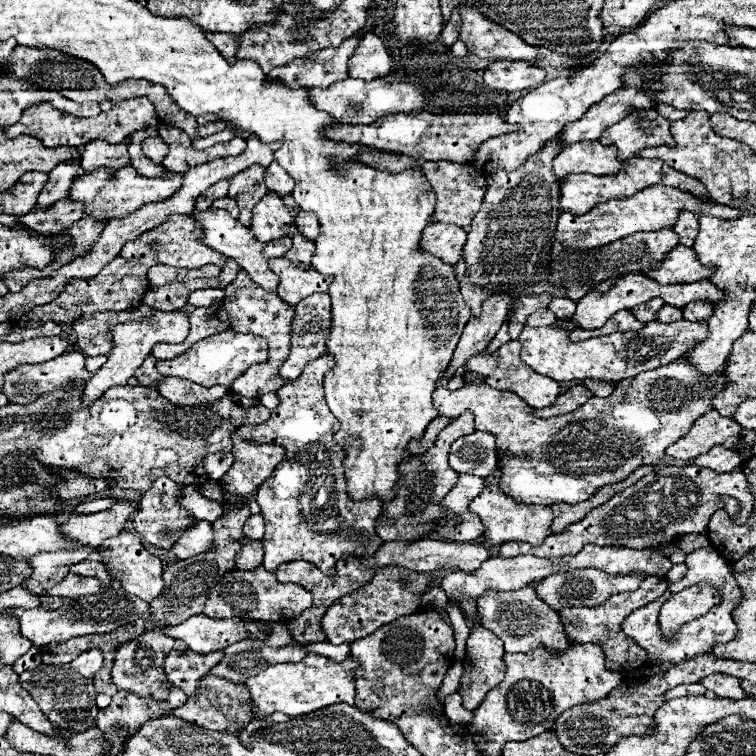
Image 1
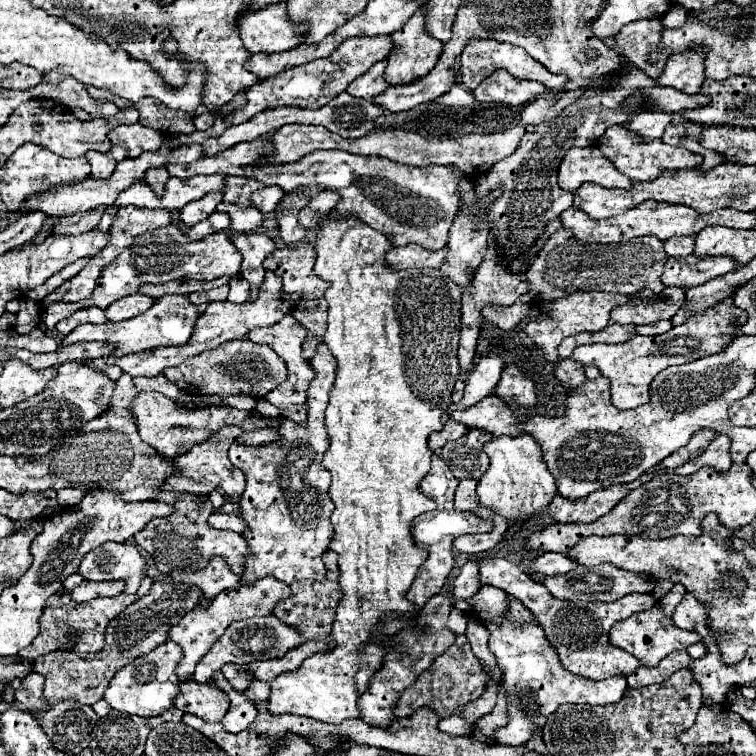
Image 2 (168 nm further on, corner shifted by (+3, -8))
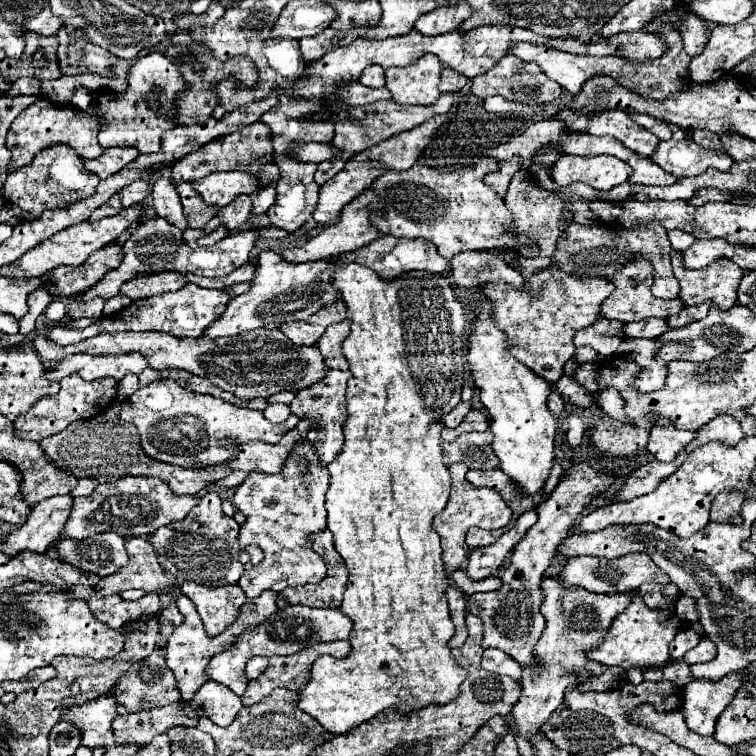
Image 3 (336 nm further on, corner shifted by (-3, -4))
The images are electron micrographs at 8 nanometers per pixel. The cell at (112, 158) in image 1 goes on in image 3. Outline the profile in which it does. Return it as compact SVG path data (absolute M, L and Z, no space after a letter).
M107 148L103 156L95 160L85 160L85 168L103 180L125 168L129 162L133 162L137 154L139 152L135 148Z

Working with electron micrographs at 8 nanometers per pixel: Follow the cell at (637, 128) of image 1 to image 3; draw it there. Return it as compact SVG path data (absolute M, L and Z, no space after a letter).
M677 128L671 136L671 140L661 142L657 152L651 156L655 164L659 164L665 172L675 174L677 178L683 176L699 176L707 168L717 168L719 172L727 172L731 168L733 160L715 150L707 150L693 142L691 130Z

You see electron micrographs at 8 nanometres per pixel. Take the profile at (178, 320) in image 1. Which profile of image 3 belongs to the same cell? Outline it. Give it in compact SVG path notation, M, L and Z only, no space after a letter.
M185 284L175 294L165 292L159 296L145 298L145 300L135 300L127 308L123 308L123 312L119 312L119 316L103 318L83 330L67 328L65 324L59 322L49 328L49 338L63 346L81 342L83 338L89 338L89 336L95 336L101 332L121 332L121 330L157 330L157 332L167 332L167 334L179 336L179 338L197 338L211 326L211 322L215 322L223 314L223 308L227 308L229 300L231 300L231 294L227 290L207 290L197 284Z

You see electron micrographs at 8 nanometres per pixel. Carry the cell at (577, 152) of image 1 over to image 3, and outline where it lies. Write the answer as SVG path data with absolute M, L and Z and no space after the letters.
M561 154L551 168L551 178L557 186L569 186L573 182L591 184L597 190L611 190L631 176L631 166L615 156L571 156Z

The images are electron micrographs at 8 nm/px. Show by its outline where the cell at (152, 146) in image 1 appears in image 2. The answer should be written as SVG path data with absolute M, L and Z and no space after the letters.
M151 168L149 172L145 172L145 180L149 180L151 188L153 188L157 194L163 192L163 186L165 186L167 178L169 178L169 172L167 172L165 168Z

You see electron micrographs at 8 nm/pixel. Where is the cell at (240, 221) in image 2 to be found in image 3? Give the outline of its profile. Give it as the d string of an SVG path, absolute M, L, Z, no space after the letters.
M237 196L231 204L227 204L225 208L221 208L219 214L215 218L211 218L209 224L203 230L205 232L213 232L219 226L235 230L243 222L247 222L249 216L251 216L251 200L249 200L249 196Z

